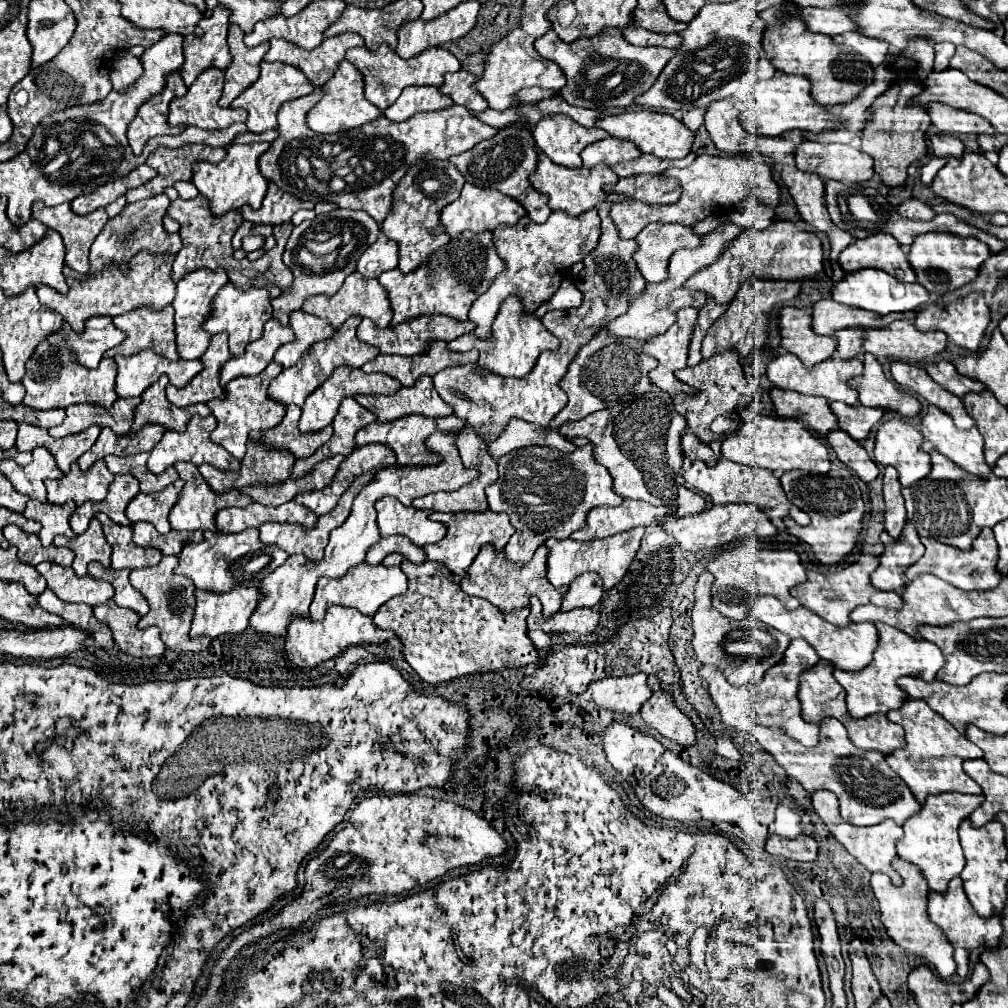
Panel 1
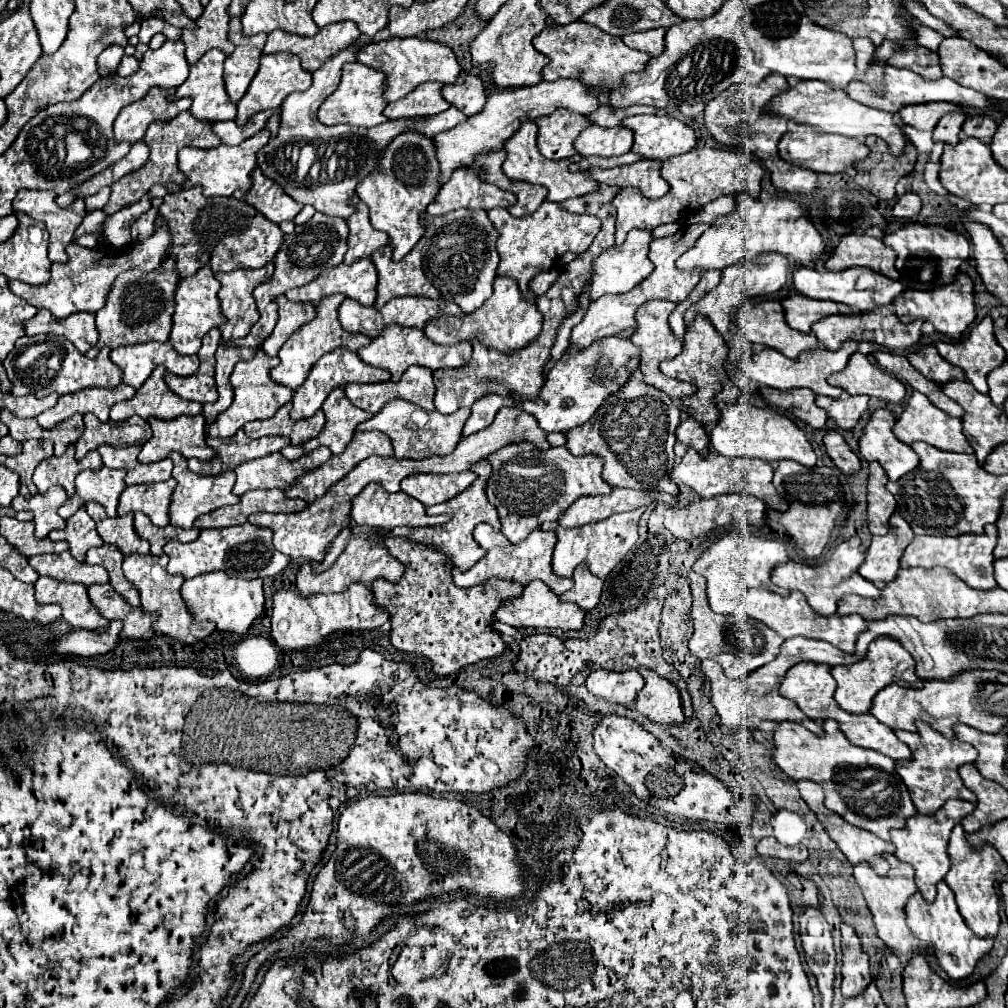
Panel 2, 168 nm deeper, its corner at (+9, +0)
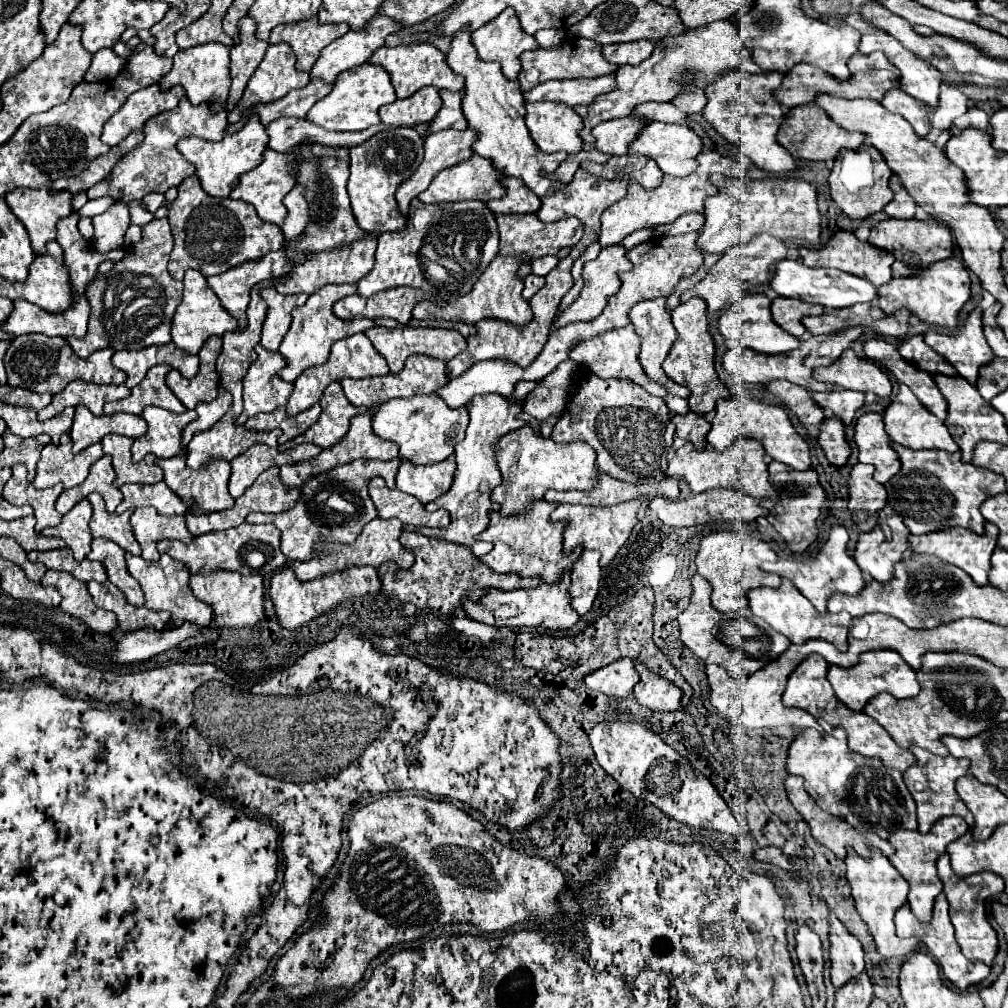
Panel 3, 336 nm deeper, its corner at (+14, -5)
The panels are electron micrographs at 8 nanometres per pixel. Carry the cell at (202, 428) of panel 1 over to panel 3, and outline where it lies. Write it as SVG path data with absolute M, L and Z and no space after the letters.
M147 406L141 414L147 420L147 434L135 438L133 444L133 460L141 460L147 454L155 454L157 458L169 458L183 452L181 446L181 430L197 418L195 410L185 410L181 414Z

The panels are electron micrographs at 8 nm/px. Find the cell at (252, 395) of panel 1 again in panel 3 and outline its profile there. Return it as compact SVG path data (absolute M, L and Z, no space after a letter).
M261 344L255 346L259 358L251 364L247 376L243 378L243 414L237 424L245 424L247 418L259 412L273 412L277 406L285 406L293 390L291 382L279 378L279 370L285 368L285 358L281 352L265 350Z

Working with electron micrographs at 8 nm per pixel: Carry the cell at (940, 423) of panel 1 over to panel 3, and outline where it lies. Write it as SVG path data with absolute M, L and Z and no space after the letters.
M899 384L897 396L885 408L883 422L885 422L885 432L889 434L891 442L895 442L895 444L903 444L903 446L917 448L917 450L919 448L939 448L939 450L947 450L947 452L959 450L959 446L951 438L949 430L945 428L943 420L929 414L929 410L925 410L925 406L921 406L921 402L915 398L915 394L905 384Z

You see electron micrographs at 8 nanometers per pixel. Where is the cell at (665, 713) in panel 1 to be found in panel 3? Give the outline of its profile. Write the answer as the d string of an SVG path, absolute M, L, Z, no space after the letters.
M639 660L635 662L635 670L639 672L641 680L635 684L633 692L635 698L651 708L651 710L677 710L681 704L681 690L669 682L667 678L651 672L647 666L643 666Z

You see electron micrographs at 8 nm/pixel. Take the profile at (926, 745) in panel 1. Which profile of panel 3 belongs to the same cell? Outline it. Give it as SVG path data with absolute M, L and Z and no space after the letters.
M911 746L911 752L917 756L917 766L911 766L903 776L905 776L905 784L909 788L909 792L913 794L915 802L917 802L917 822L919 822L919 832L927 834L931 830L931 826L945 818L945 816L961 816L969 828L975 826L973 822L973 814L963 806L959 794L955 792L955 782L957 778L965 776L969 772L969 760L967 758L955 758L955 756L935 756L919 746Z

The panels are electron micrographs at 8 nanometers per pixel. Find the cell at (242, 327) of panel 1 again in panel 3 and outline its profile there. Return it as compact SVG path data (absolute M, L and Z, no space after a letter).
M277 250L277 252L269 252L269 254L261 256L261 258L257 258L253 262L243 262L243 264L239 264L235 268L229 268L223 274L211 276L211 278L207 278L207 282L213 288L213 292L219 296L223 308L229 310L229 314L239 320L239 328L241 328L247 322L245 310L247 310L247 304L249 304L249 292L251 292L251 288L255 284L259 284L261 280L277 280L277 278L289 274L291 270L293 270L293 262L287 258L285 250Z

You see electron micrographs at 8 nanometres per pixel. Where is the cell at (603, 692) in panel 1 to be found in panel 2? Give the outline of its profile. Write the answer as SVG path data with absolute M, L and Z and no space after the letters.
M594 671L586 679L586 689L606 701L618 705L632 705L636 701L636 693L644 687L644 679L638 671Z

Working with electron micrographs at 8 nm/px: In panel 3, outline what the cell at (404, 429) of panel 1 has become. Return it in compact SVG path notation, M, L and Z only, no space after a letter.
M425 394L425 396L413 396L413 398L403 398L403 400L389 400L385 404L381 404L375 410L373 416L373 430L377 436L391 440L395 444L399 444L399 456L413 462L413 464L435 464L435 462L443 462L447 460L453 452L455 452L455 444L461 442L461 438L465 436L469 424L469 416L467 416L467 408L449 408L437 394Z

